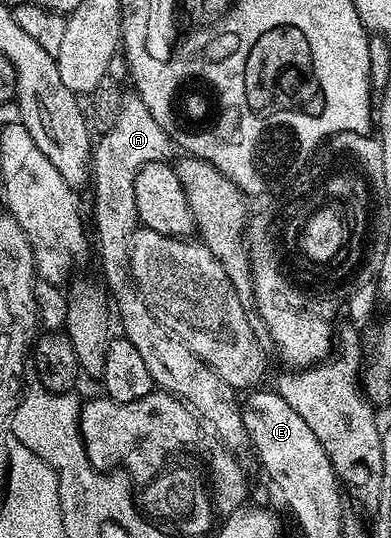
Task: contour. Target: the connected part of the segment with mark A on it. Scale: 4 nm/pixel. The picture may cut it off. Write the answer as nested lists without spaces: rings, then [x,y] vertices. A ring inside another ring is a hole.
[[[136,91],[122,92],[119,115],[115,123],[102,133],[105,134],[101,138],[96,138],[91,162],[93,229],[97,232],[97,253],[101,256],[101,269],[105,272],[104,284],[115,306],[116,316],[117,313],[121,316],[124,340],[139,351],[158,390],[171,393],[185,402],[230,453],[241,455],[244,449],[250,448],[250,443],[243,427],[238,390],[231,388],[206,361],[195,356],[178,337],[157,322],[141,298],[141,292],[134,285],[129,271],[129,248],[133,233],[139,228],[135,207],[135,175],[147,163],[168,162],[175,153],[173,140],[167,131],[163,131],[163,127],[159,127],[159,123],[155,123],[155,119],[151,119],[147,103],[143,103]]]

